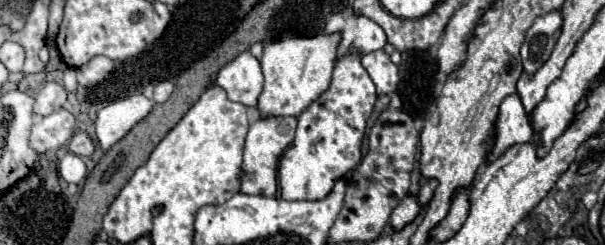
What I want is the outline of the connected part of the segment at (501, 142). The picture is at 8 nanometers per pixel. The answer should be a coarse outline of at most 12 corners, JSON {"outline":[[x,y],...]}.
{"outline":[[518,94],[500,104],[490,164],[514,144],[530,142],[530,114]]}

